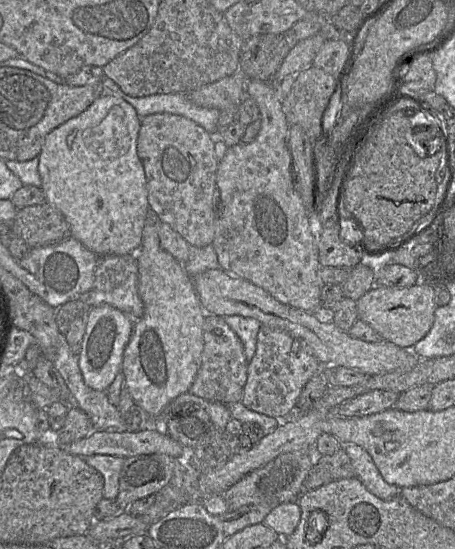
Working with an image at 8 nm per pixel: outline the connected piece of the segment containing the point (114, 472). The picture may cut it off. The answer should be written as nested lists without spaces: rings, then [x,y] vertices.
[[[99,454],[80,457],[103,477],[103,498],[115,500],[119,493],[119,478],[126,458]]]

